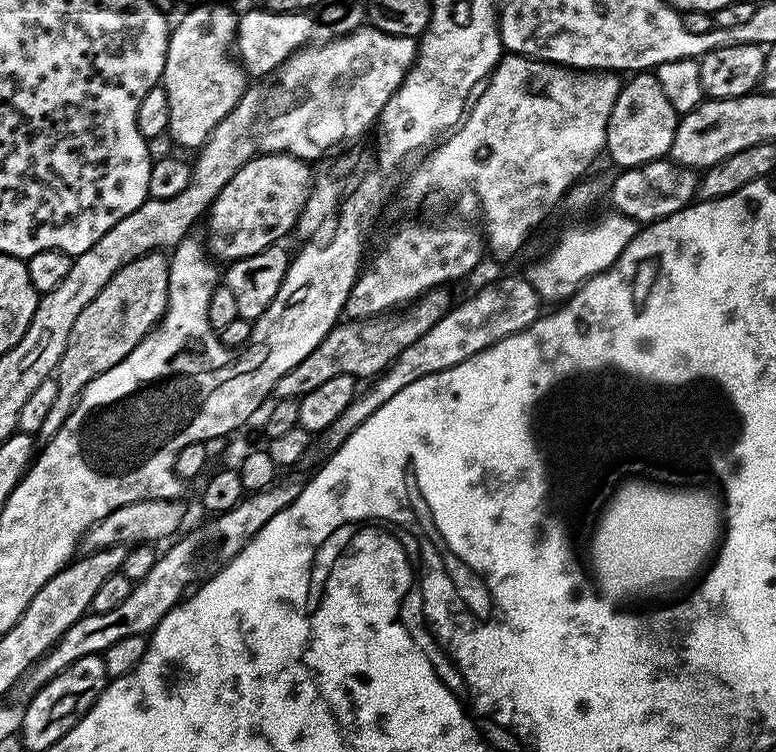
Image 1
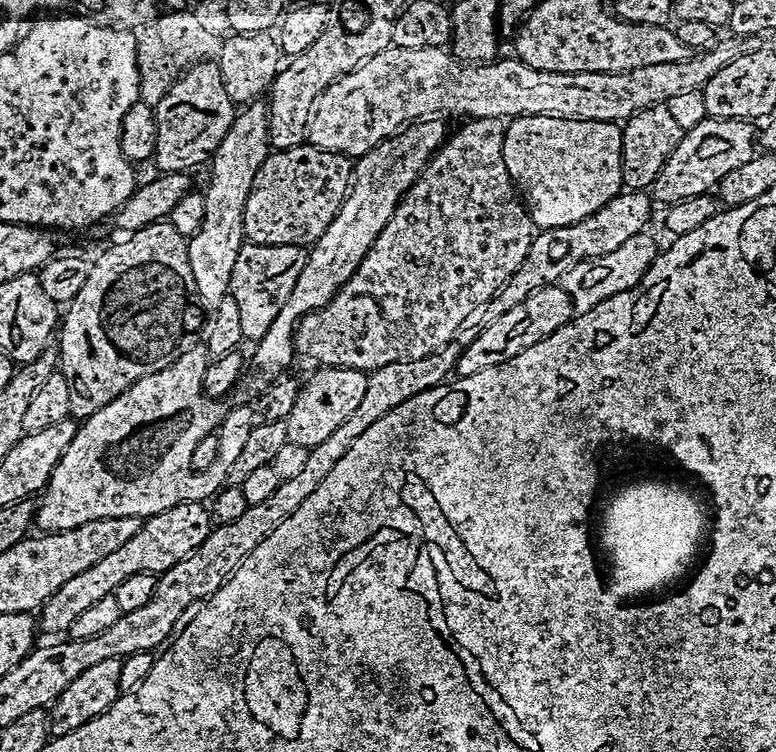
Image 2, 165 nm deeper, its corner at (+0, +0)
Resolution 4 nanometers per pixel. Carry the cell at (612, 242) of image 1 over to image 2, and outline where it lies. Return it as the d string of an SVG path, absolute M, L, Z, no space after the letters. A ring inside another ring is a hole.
M645 230L634 234L634 238L626 238L618 250L610 250L610 254L591 256L578 263L564 275L562 286L566 294L572 299L572 311L579 314L598 306L606 298L618 294L622 290L630 290L646 274L648 267L658 255L656 240L651 236L651 231Z

